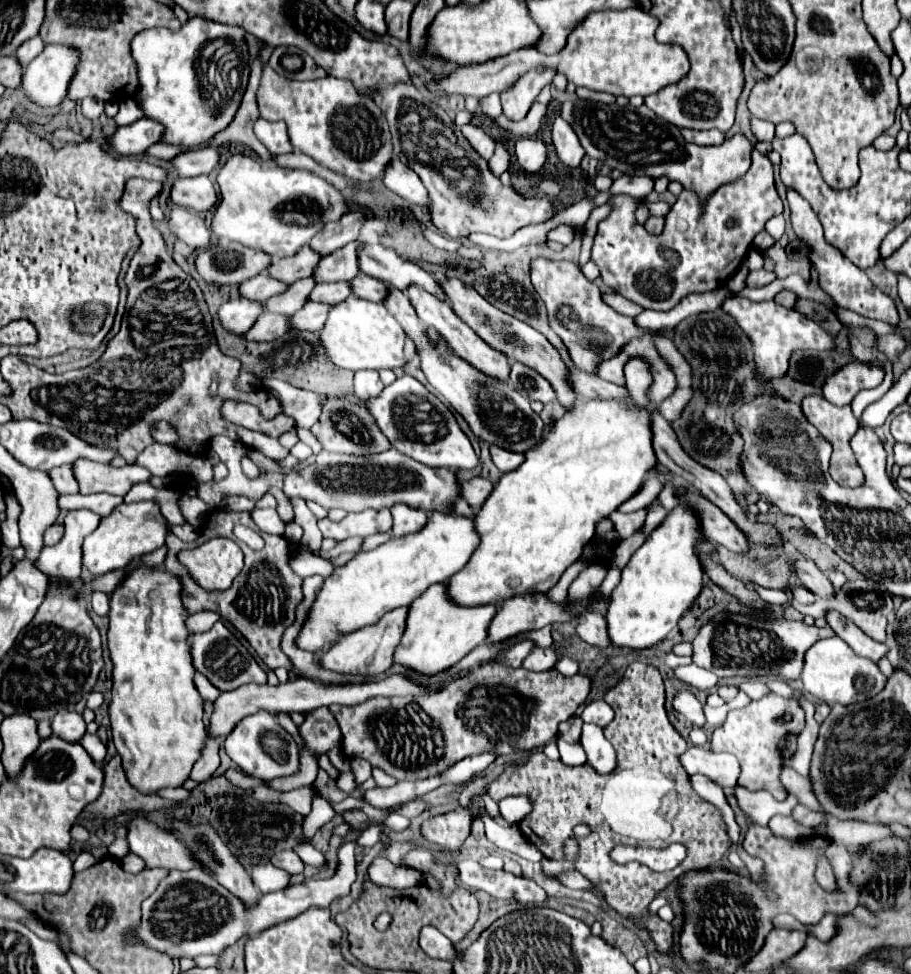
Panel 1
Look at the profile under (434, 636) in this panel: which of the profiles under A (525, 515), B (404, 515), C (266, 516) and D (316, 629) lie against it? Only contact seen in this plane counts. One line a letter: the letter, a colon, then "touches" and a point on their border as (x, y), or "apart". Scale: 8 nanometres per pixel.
A: touches (464, 606)
B: apart
C: apart
D: touches (426, 590)

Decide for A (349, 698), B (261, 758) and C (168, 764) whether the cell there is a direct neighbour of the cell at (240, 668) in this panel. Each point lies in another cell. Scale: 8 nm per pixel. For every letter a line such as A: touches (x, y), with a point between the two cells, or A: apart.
A: touches (244, 684)
B: apart
C: touches (190, 653)

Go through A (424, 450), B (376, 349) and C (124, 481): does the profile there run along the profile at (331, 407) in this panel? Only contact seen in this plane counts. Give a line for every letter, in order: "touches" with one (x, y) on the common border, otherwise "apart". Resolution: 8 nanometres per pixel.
A: touches (378, 425)
B: apart
C: apart

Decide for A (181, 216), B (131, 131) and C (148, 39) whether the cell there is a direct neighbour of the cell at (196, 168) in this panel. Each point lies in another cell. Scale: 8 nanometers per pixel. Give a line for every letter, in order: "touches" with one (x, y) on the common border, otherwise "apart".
A: apart
B: apart
C: touches (197, 147)

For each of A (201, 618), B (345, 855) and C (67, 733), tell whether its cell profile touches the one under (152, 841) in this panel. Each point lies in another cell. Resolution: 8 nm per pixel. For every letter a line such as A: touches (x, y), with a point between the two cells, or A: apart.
A: apart
B: touches (188, 869)
C: apart

